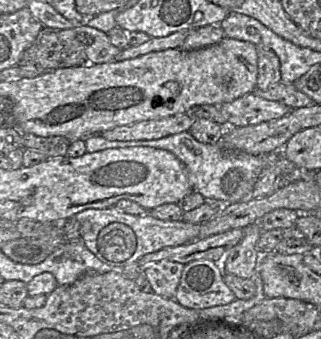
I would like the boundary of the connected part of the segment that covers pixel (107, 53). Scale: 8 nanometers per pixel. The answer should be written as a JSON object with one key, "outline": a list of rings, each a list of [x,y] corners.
{"outline":[[[87,25],[60,30],[58,36],[61,43],[68,46],[70,50],[84,53],[88,64],[114,62],[121,51],[112,45],[106,33]]]}

